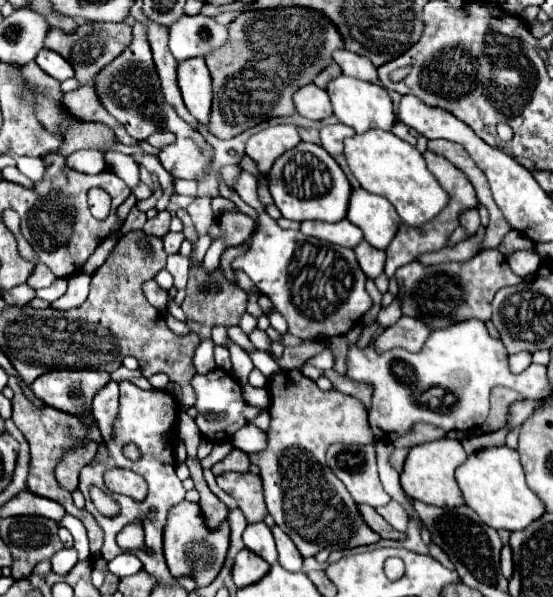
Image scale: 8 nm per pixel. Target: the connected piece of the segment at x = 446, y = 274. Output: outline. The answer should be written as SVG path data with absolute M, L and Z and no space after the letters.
M483 249L463 263L449 261L427 267L419 261L411 261L395 271L395 279L399 283L399 303L403 315L423 321L433 331L447 329L467 319L489 321L491 301L497 289L523 281L509 269L505 255L501 255L499 249Z

